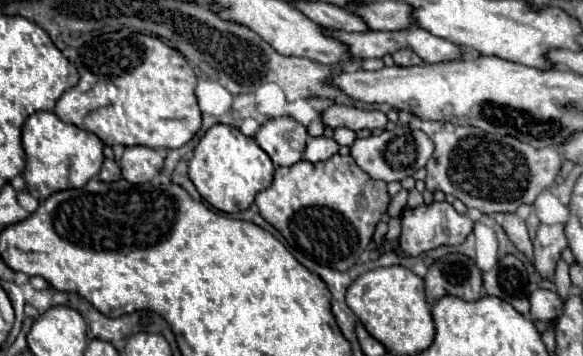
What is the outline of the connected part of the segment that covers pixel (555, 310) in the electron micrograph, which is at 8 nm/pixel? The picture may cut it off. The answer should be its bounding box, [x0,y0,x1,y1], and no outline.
[530,288,562,322]

